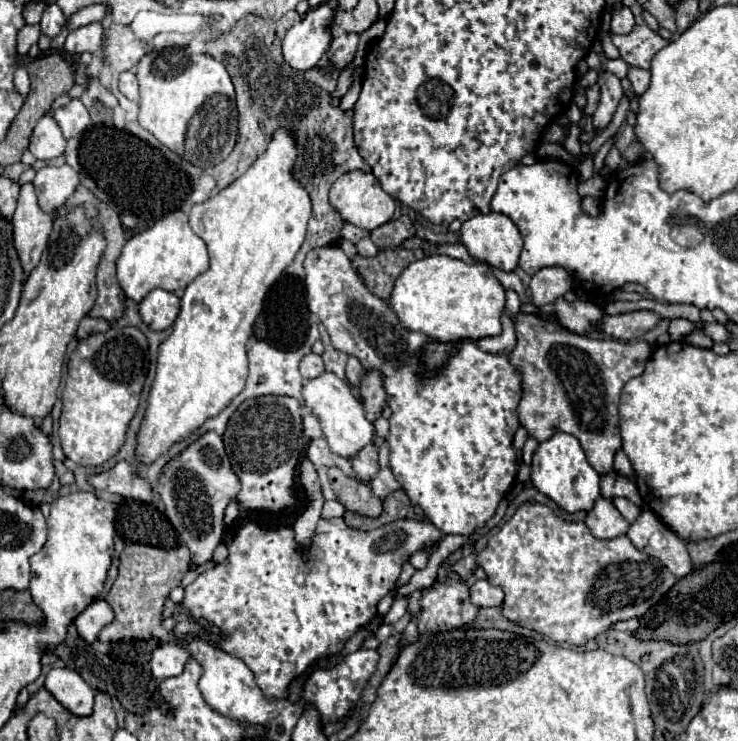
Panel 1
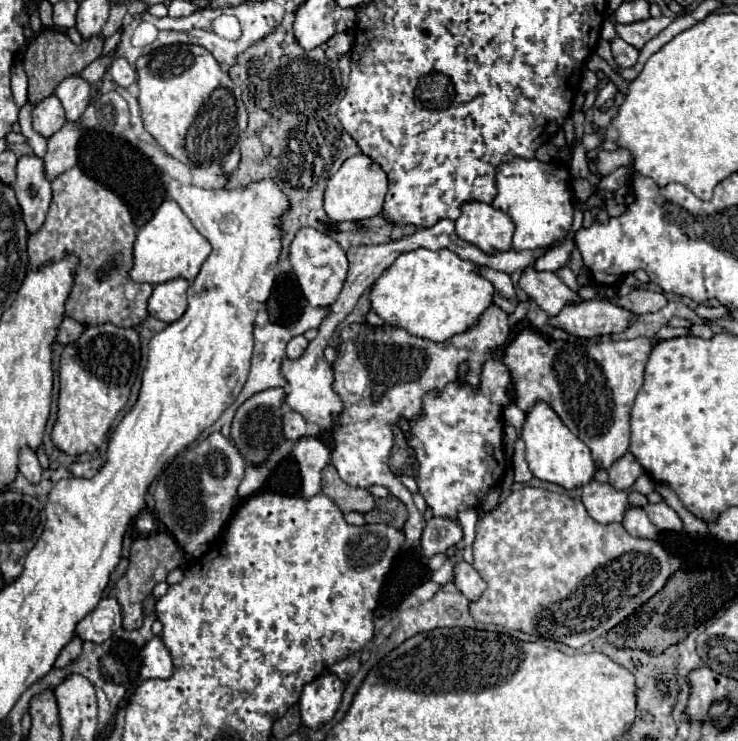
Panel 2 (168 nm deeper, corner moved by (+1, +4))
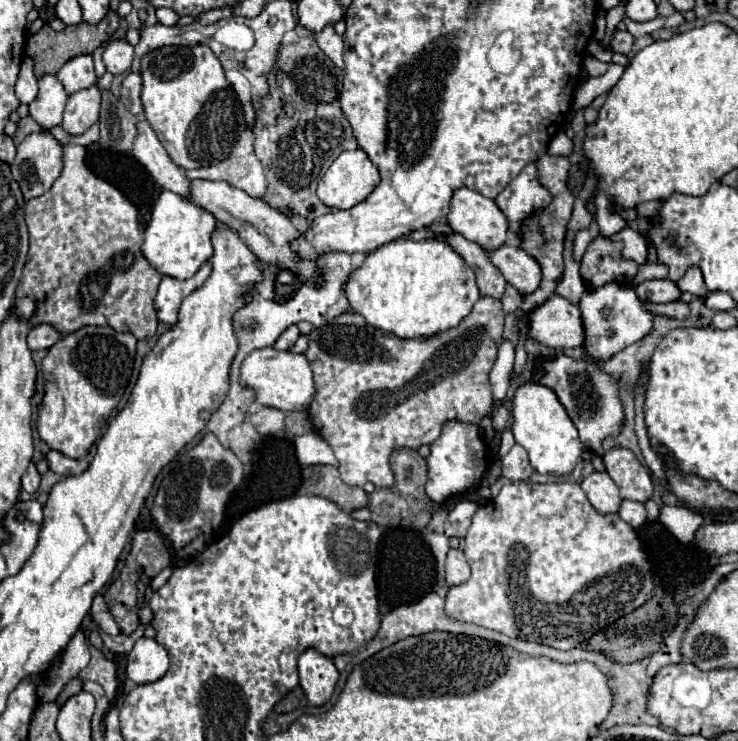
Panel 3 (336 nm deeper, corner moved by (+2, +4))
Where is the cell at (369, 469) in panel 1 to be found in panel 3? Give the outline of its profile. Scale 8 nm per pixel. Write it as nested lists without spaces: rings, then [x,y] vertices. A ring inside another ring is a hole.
[[[479,300],[473,306],[471,314],[457,328],[445,330],[445,332],[429,336],[429,338],[415,338],[415,340],[397,338],[395,334],[381,332],[379,328],[369,326],[363,320],[363,316],[359,316],[355,312],[345,312],[345,314],[333,318],[333,320],[329,320],[325,326],[319,328],[319,332],[315,328],[309,334],[309,350],[305,352],[305,356],[311,362],[313,376],[315,376],[315,388],[317,388],[317,394],[315,394],[315,398],[309,406],[309,414],[311,414],[315,430],[323,436],[323,440],[327,440],[327,444],[335,452],[335,458],[339,460],[341,480],[349,486],[363,486],[365,482],[373,482],[377,488],[391,488],[391,484],[395,482],[393,472],[389,470],[389,456],[391,456],[393,450],[397,450],[397,448],[419,448],[421,444],[431,444],[441,434],[443,422],[447,422],[451,418],[457,418],[461,422],[481,422],[485,416],[489,416],[493,412],[493,394],[491,394],[491,384],[489,384],[489,372],[495,364],[497,348],[503,340],[503,324],[505,324],[505,312],[503,312],[501,302],[497,302],[497,300]]]

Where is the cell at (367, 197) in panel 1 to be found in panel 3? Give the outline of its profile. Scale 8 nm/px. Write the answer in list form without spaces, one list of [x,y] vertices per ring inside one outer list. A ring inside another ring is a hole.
[[[357,148],[353,152],[341,152],[329,166],[319,182],[319,200],[335,210],[349,210],[363,202],[379,184],[379,170],[369,156]]]

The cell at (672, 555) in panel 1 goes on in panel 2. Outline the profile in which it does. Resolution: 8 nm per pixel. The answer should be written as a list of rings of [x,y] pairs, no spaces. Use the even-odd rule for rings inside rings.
[[[630,506],[630,508],[626,508],[626,514],[624,514],[622,524],[624,524],[624,528],[626,528],[632,536],[636,536],[636,538],[650,538],[650,540],[652,540],[652,538],[658,536],[656,526],[650,522],[646,510],[640,508],[640,506]]]

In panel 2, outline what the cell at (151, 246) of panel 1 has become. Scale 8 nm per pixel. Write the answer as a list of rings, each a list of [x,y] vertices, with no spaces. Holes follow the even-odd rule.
[[[164,200],[156,210],[154,218],[146,222],[136,236],[134,244],[134,266],[132,266],[132,280],[148,282],[148,284],[162,284],[174,278],[194,280],[208,258],[212,246],[208,240],[192,226],[190,218],[182,212],[182,208],[174,200]]]

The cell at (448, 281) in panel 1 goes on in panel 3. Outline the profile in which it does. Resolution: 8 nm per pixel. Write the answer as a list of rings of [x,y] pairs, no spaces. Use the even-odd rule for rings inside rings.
[[[393,240],[371,254],[367,254],[361,268],[353,272],[349,284],[345,288],[345,296],[351,304],[351,310],[361,314],[367,324],[391,332],[397,338],[421,338],[433,336],[447,328],[459,326],[471,312],[473,304],[481,298],[479,288],[475,284],[475,272],[467,266],[467,262],[443,240]]]

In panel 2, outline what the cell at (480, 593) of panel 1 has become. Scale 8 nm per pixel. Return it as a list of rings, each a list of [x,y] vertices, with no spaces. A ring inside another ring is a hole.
[[[464,560],[456,562],[456,566],[454,566],[454,584],[468,600],[476,600],[476,596],[480,596],[486,588],[480,574],[472,568],[472,564],[468,564]]]

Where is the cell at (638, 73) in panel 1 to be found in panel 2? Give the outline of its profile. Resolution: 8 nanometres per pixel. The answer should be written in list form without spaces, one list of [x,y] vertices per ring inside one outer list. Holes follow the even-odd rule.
[[[614,38],[612,40],[612,56],[620,68],[630,68],[636,64],[638,50],[634,46],[630,46],[628,42],[624,42],[622,38]]]

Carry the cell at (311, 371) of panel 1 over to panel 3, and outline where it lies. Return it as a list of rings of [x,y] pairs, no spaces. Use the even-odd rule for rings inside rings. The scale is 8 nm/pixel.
[[[289,326],[289,328],[279,336],[279,340],[273,344],[273,348],[275,348],[275,350],[291,350],[291,348],[295,346],[297,338],[299,338],[297,326]]]

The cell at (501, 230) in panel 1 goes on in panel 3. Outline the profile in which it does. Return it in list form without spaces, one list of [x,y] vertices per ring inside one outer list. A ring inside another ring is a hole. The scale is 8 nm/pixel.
[[[459,188],[453,194],[447,222],[453,232],[479,244],[483,250],[501,248],[509,232],[507,218],[495,200],[485,198],[471,188]]]

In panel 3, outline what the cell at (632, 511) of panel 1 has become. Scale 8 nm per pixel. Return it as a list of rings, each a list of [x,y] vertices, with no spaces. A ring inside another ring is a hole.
[[[663,506],[659,512],[659,520],[681,542],[693,542],[695,532],[705,524],[705,518],[701,514],[679,506]]]

